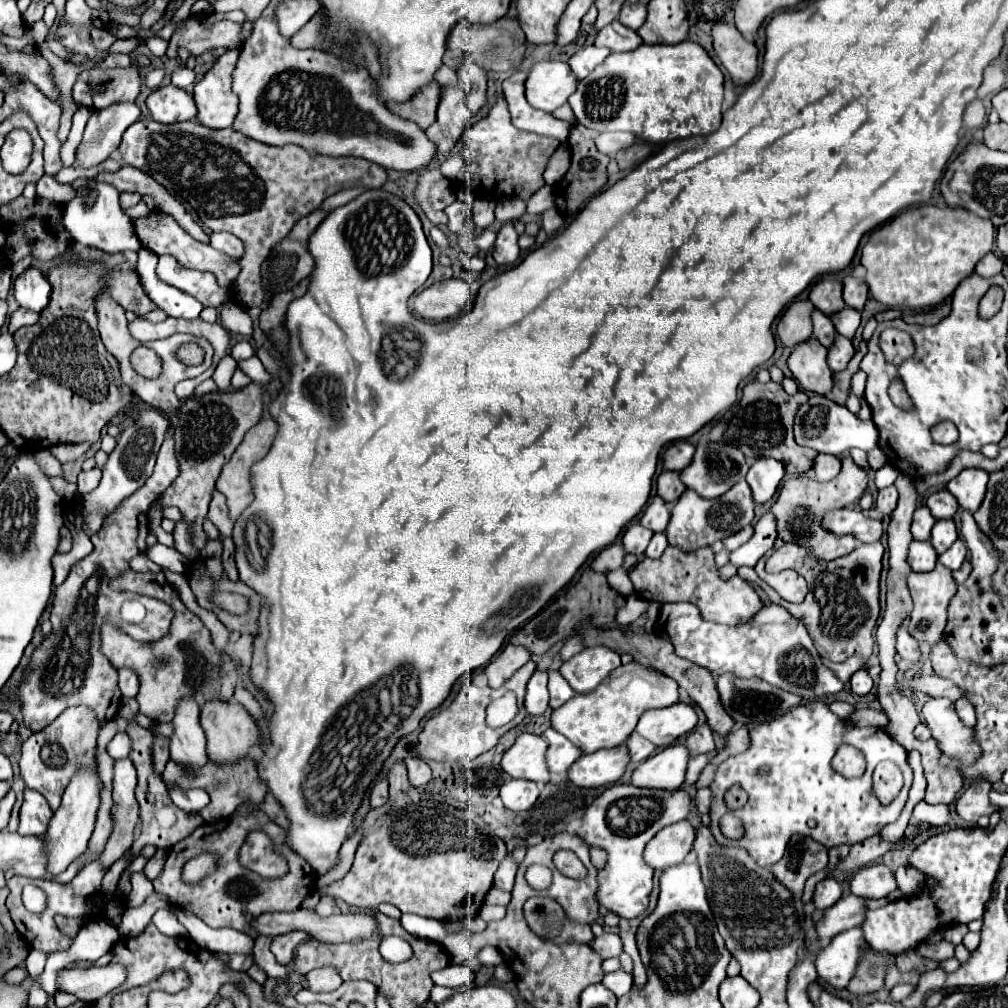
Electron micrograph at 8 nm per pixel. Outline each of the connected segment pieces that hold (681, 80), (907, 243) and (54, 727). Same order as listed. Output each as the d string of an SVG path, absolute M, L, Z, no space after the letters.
M684 40L680 44L642 44L632 52L610 54L604 64L600 64L592 74L578 82L576 92L568 98L576 122L600 132L632 132L644 142L672 142L688 136L710 134L720 128L722 122L722 88L724 76L708 52L692 42Z
M924 204L908 208L900 212L900 216L896 216L894 220L870 232L868 242L862 248L862 264L868 270L866 284L872 296L890 308L936 306L944 302L944 298L948 298L964 278L972 276L976 262L992 250L992 244L994 244L994 226L988 218L976 218L976 214L968 214L968 210L950 206L938 208L932 204Z
M76 706L64 710L50 726L40 732L34 732L22 744L20 758L20 774L28 788L38 790L50 804L52 810L58 810L62 792L66 790L71 778L80 766L94 766L94 748L96 736L100 730L100 722L92 708Z

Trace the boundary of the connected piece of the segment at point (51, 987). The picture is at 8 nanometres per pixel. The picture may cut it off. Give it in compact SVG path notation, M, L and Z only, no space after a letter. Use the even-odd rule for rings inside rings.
M92 920L88 922L78 936L74 938L72 946L68 950L50 952L48 961L46 962L44 972L40 976L40 986L48 992L54 994L56 988L56 972L72 966L72 964L79 960L94 962L100 956L108 954L112 950L112 946L118 940L118 930L114 926L110 926L104 920Z

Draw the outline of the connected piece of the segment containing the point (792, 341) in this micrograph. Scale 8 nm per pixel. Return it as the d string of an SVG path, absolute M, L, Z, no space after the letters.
M810 300L794 302L788 306L776 326L776 334L784 346L794 348L798 342L804 342L812 336L812 310L814 304Z

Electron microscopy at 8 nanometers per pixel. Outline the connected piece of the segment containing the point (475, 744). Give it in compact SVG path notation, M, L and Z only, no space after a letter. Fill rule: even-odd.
M530 660L530 662L524 664L508 682L504 682L504 686L500 686L500 688L496 688L496 690L492 690L492 688L488 688L488 686L486 686L486 688L480 688L480 686L472 684L472 682L464 682L464 686L462 686L462 690L458 692L458 696L454 698L454 702L452 702L448 708L436 712L436 714L424 724L424 728L422 728L420 736L418 736L418 746L416 746L418 756L424 758L424 760L436 760L436 762L472 760L472 758L478 758L480 754L484 754L486 750L494 748L496 742L498 742L498 738L500 738L504 732L508 732L512 726L518 726L518 724L524 720L524 716L526 716L526 710L524 710L524 694L526 694L526 684L528 684L528 680L532 678L534 670L536 670L536 664ZM508 690L514 690L514 692L516 692L516 696L518 696L518 708L520 708L520 710L518 710L516 718L514 718L510 724L506 724L506 726L502 726L502 728L498 728L498 730L492 730L492 728L486 724L486 706L488 706L494 698L502 696L502 694L508 692Z

